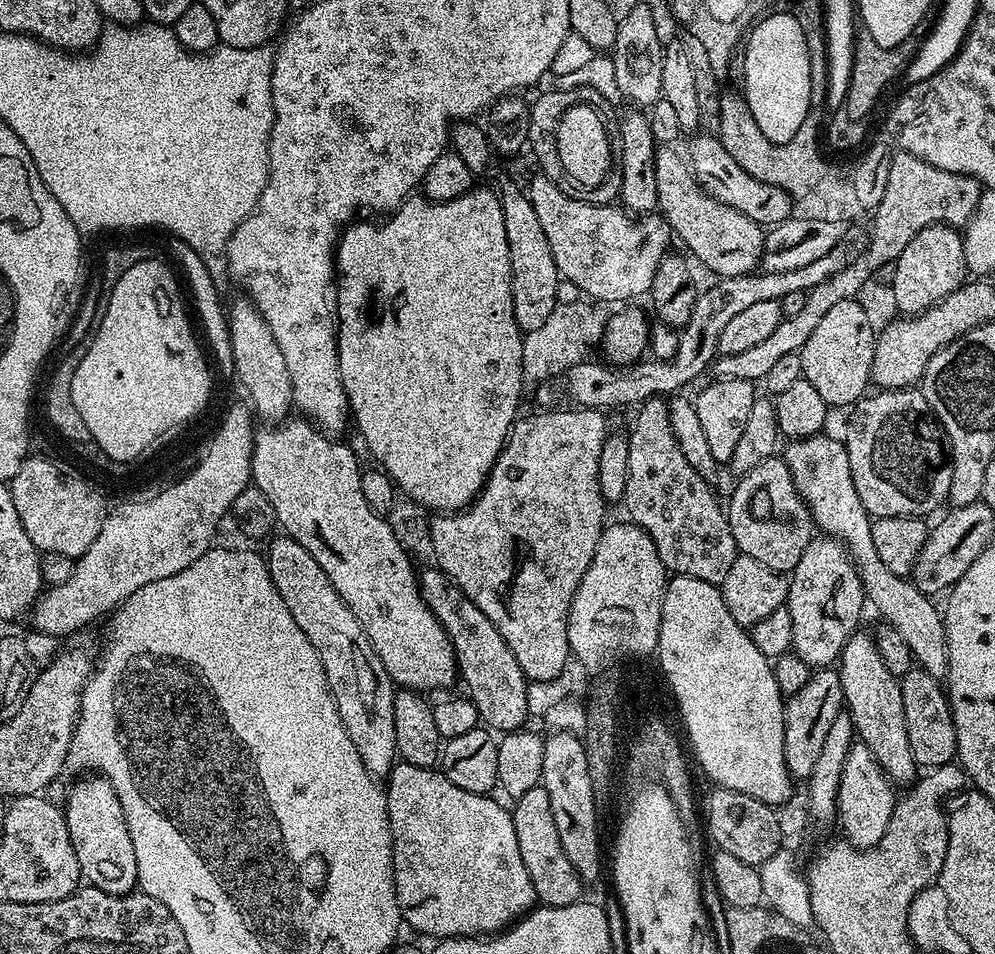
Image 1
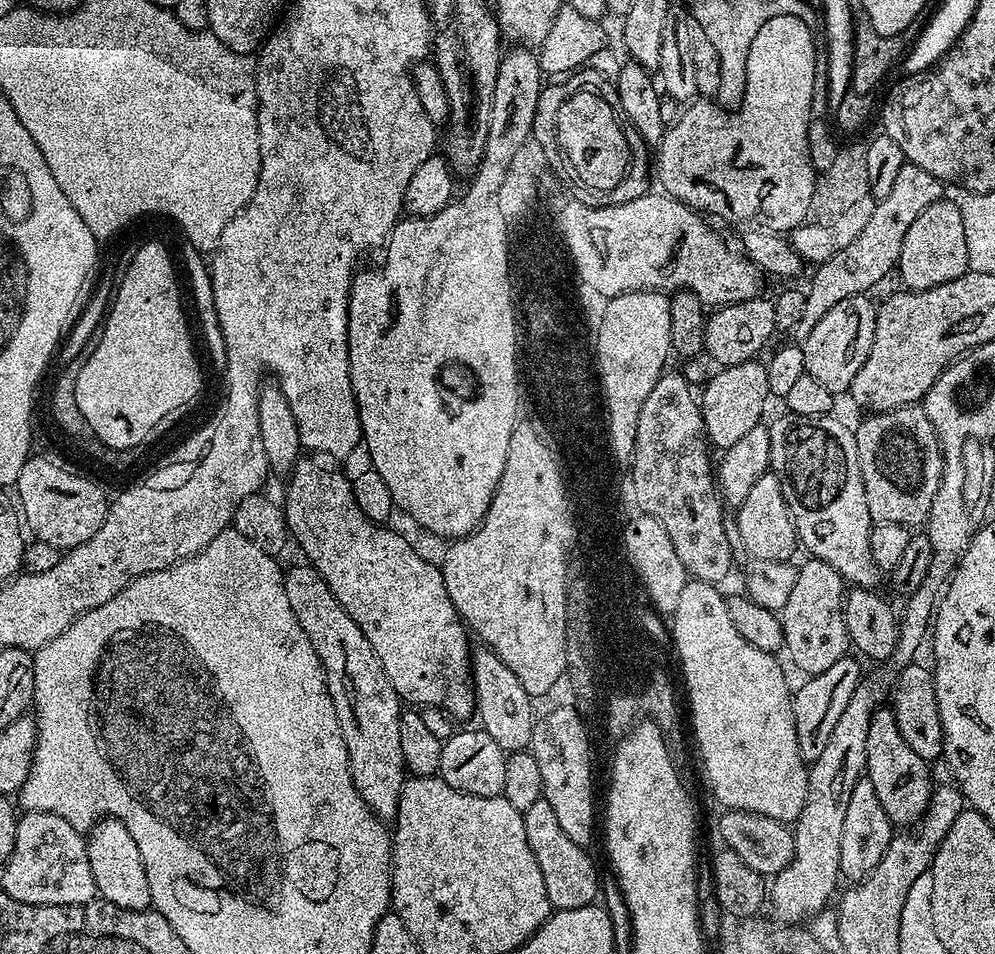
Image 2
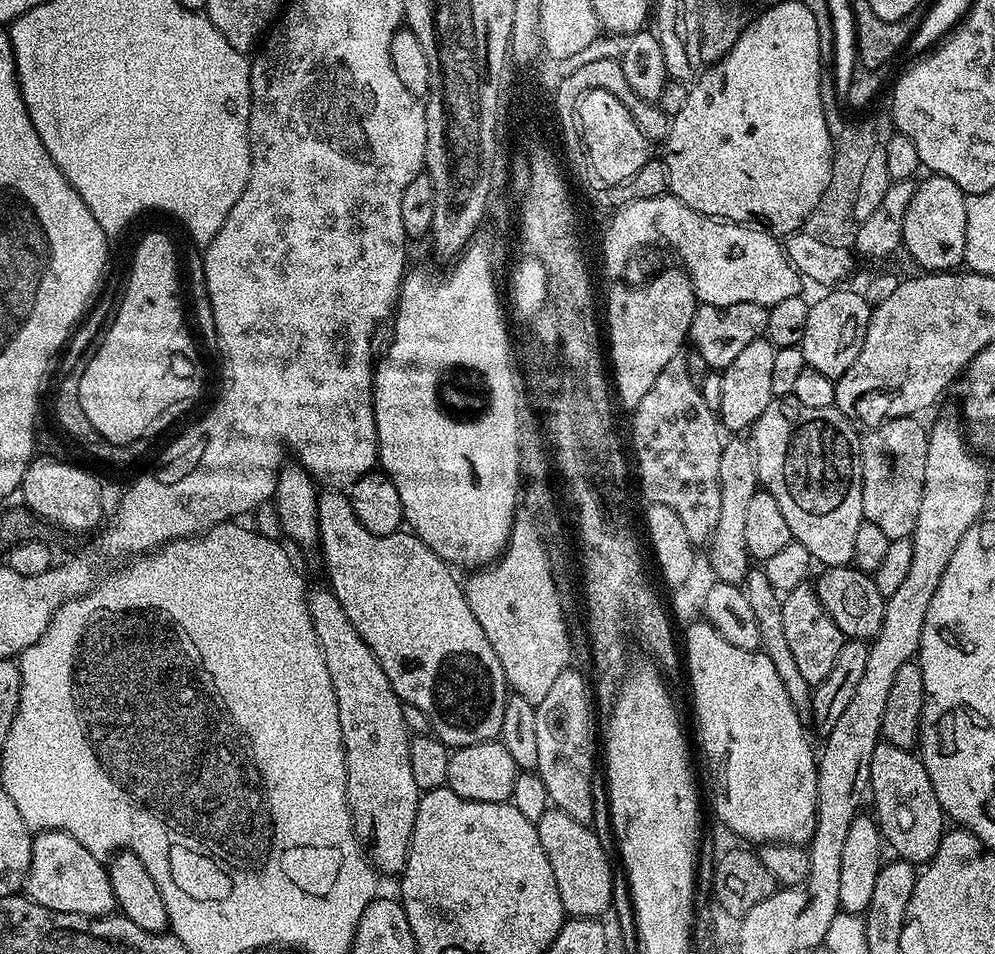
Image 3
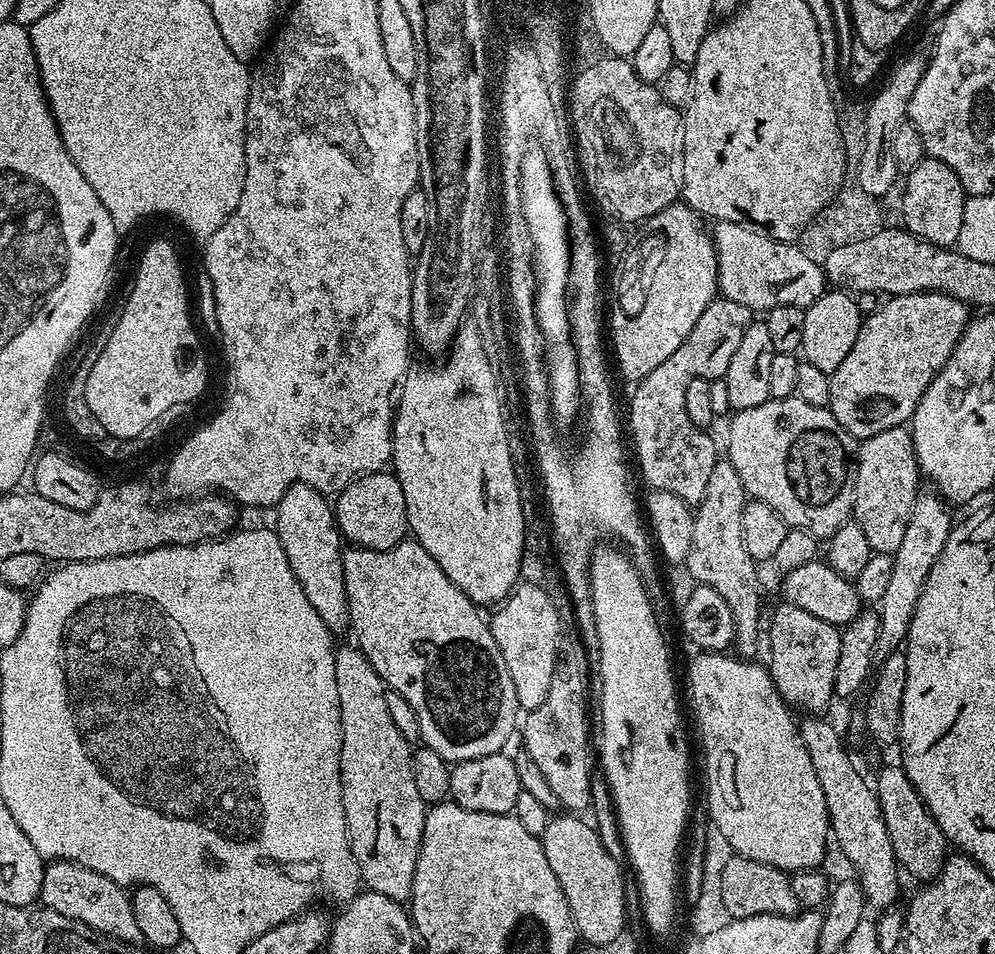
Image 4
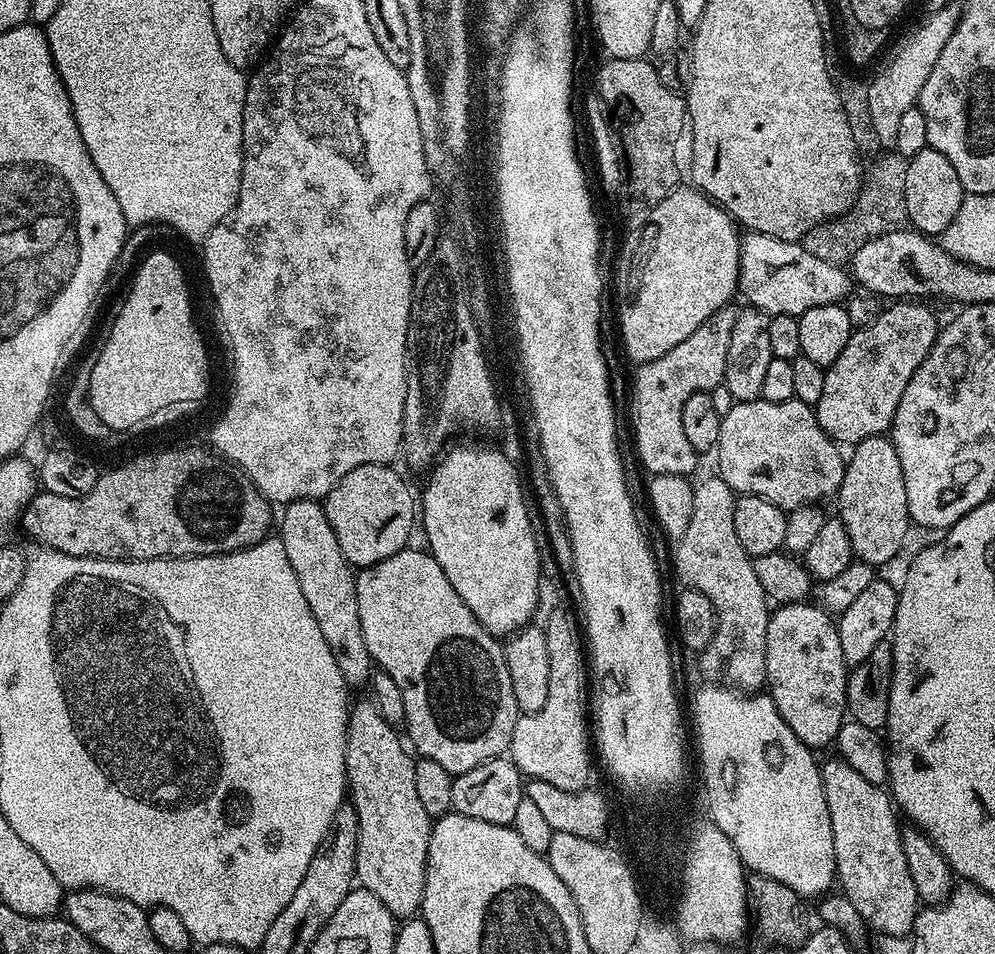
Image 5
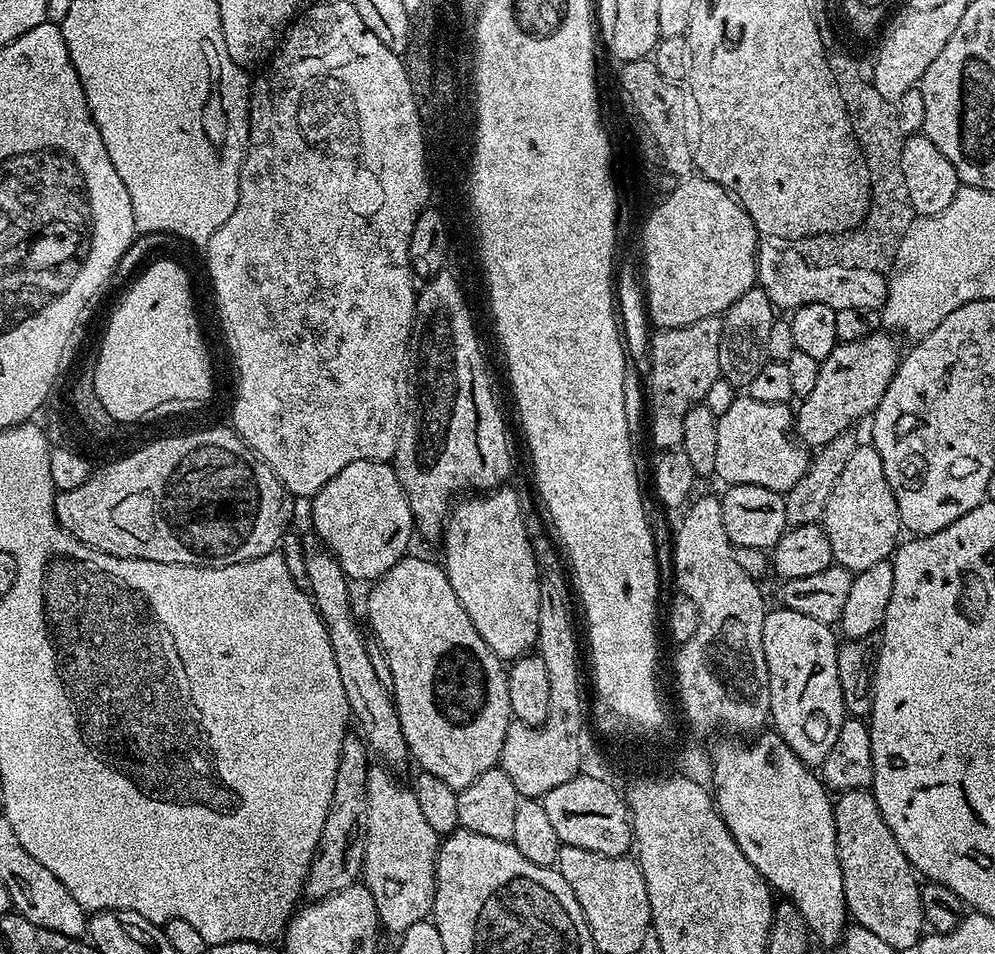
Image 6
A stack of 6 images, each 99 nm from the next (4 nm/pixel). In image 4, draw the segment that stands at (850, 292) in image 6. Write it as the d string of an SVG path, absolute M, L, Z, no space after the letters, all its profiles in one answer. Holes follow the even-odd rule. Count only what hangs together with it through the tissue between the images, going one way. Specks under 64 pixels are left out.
M721 220L711 229L712 242L716 246L716 282L718 292L725 300L742 302L742 306L751 308L753 313L766 314L774 306L798 306L805 309L826 291L824 269L816 264L811 255L795 243L775 240L763 230L746 224L735 224Z

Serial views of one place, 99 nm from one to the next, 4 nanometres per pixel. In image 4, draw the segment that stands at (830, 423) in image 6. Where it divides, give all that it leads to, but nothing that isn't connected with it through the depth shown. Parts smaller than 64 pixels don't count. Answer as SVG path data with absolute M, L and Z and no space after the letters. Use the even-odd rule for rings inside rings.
M941 292L889 296L882 310L874 310L874 314L864 316L858 330L858 338L854 338L854 350L850 350L842 366L838 366L838 370L830 374L830 402L827 408L844 427L845 432L856 437L857 441L863 442L882 430L907 425L922 394L926 394L926 386L930 386L930 382L950 358L969 319L969 305Z

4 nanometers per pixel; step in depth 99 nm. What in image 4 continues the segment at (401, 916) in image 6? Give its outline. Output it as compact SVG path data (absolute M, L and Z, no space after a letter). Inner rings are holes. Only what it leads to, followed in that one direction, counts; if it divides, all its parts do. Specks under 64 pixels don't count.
M355 646L337 647L334 670L338 678L338 702L342 722L340 789L348 831L348 845L358 862L363 887L369 892L386 894L386 898L404 902L412 895L414 870L418 862L426 811L422 794L418 794L418 786L414 786L412 769L414 748L406 742L406 738L402 738L398 726L394 726L390 718L390 709L386 707L386 694L389 689L384 679L374 670L374 666L370 666L366 654L362 654Z

